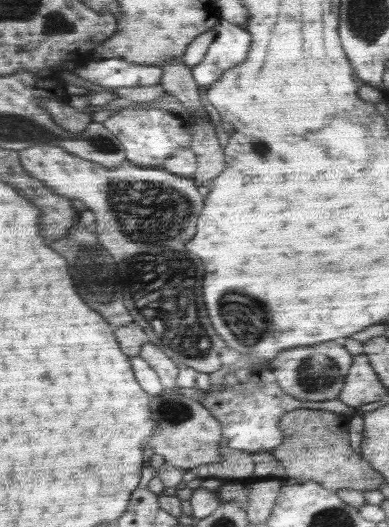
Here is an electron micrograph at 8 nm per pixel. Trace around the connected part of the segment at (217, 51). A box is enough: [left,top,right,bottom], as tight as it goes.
[191,19,251,86]

